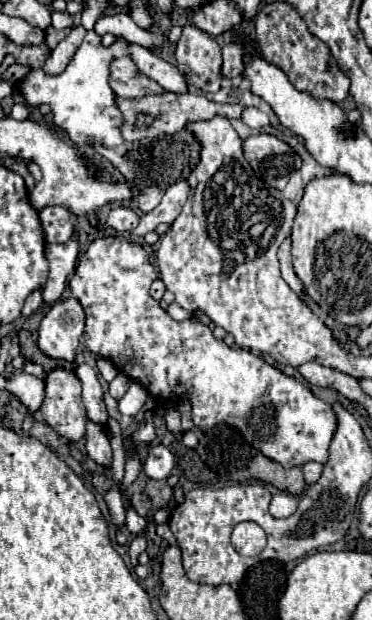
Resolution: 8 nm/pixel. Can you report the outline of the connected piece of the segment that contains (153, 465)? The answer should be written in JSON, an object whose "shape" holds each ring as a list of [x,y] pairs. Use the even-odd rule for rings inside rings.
{"shape":[[[151,445],[143,461],[143,471],[151,479],[167,479],[173,469],[173,453],[165,445]]]}

